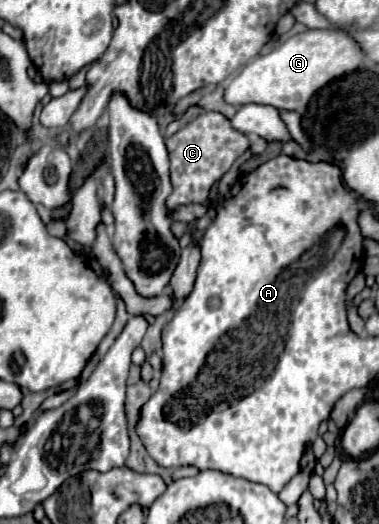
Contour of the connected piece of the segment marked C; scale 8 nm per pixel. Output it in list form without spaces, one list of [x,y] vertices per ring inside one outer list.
[[[203,112],[183,130],[175,132],[167,140],[167,152],[171,160],[171,184],[173,184],[173,192],[167,198],[169,212],[173,212],[181,204],[205,202],[213,182],[219,180],[233,166],[233,162],[241,158],[247,150],[249,150],[249,136],[243,136],[243,132],[235,132],[235,128],[231,128],[231,120],[221,112]]]

